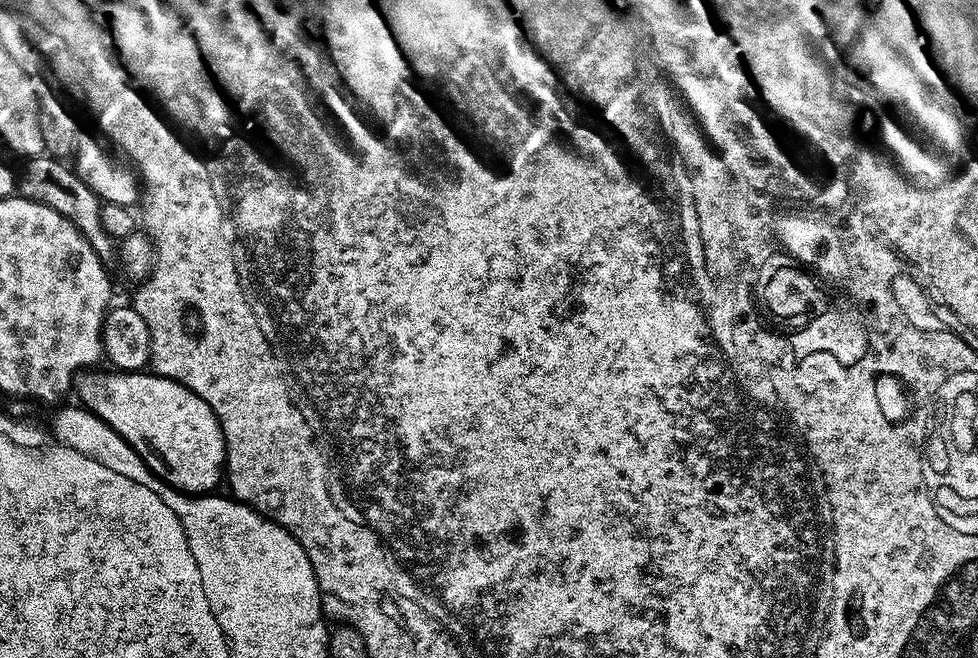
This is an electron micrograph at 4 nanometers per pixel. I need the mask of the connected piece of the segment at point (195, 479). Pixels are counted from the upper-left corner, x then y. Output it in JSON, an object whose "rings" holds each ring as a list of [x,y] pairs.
{"rings":[[[85,370],[74,381],[74,396],[135,450],[148,469],[181,492],[208,494],[226,472],[224,435],[218,418],[198,394],[151,371]]]}

